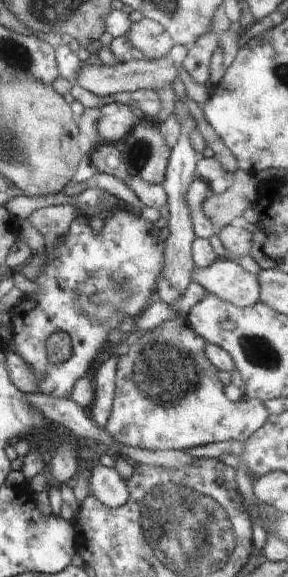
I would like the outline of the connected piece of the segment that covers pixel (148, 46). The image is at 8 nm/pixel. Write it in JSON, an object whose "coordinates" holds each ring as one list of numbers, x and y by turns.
{"coordinates":[[149,18,132,23,126,35,139,57,147,60,161,58,176,45,163,25]]}

